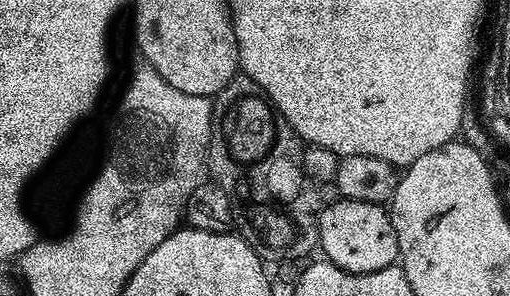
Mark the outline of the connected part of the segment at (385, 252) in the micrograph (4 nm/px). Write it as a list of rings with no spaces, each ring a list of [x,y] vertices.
[[[342,197],[333,203],[328,203],[317,215],[317,247],[323,250],[322,258],[326,262],[345,269],[348,275],[373,273],[392,266],[398,260],[399,246],[395,230],[391,224],[391,216],[386,206],[365,201],[353,201]]]

